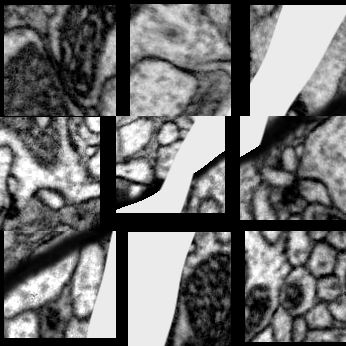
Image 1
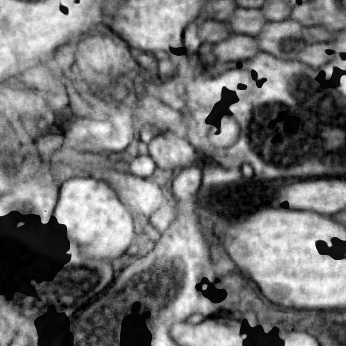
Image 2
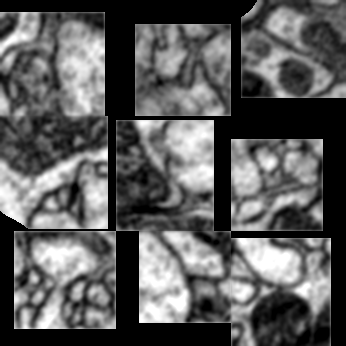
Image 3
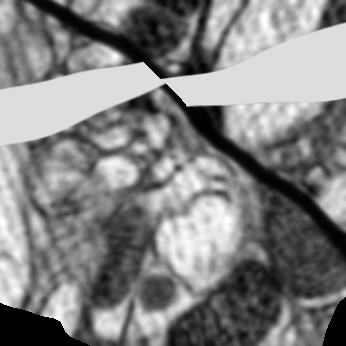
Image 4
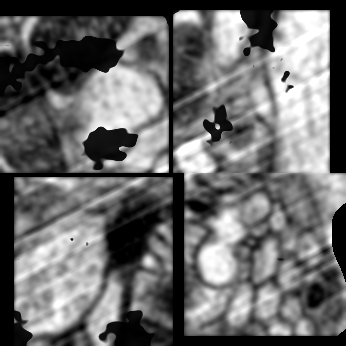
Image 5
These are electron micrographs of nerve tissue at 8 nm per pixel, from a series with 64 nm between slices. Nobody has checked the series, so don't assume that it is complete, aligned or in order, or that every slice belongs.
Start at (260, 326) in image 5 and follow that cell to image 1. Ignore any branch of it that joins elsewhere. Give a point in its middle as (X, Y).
(299, 328)

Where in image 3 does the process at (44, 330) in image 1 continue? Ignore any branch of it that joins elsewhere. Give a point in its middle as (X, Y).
(208, 305)

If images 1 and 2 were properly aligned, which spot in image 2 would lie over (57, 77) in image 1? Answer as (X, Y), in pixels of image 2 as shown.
(90, 307)

